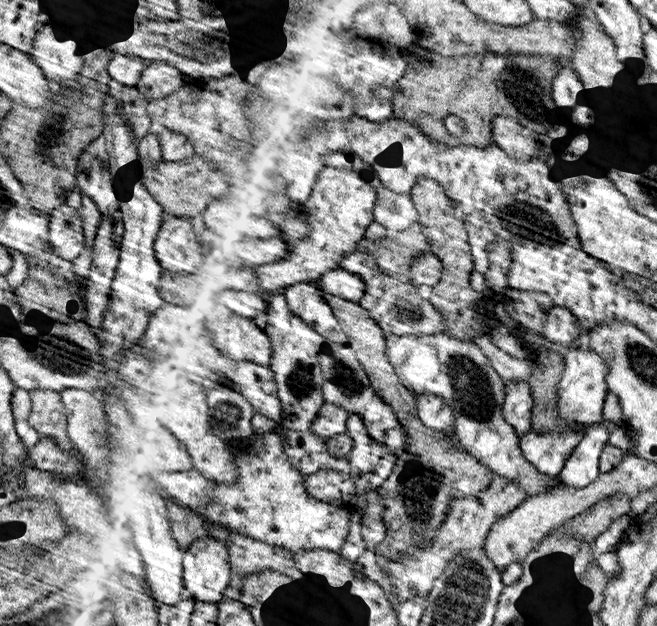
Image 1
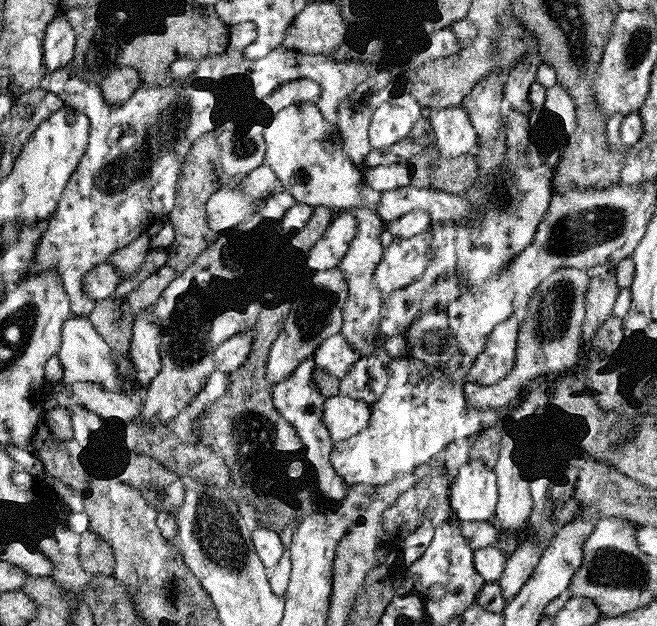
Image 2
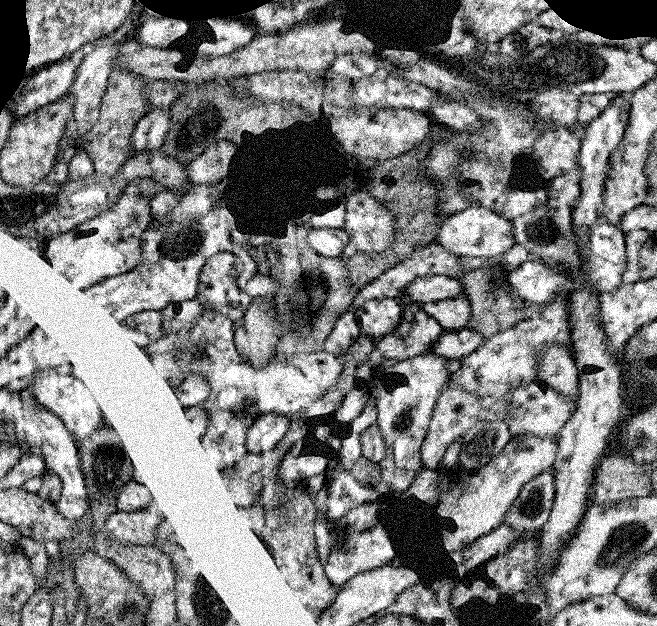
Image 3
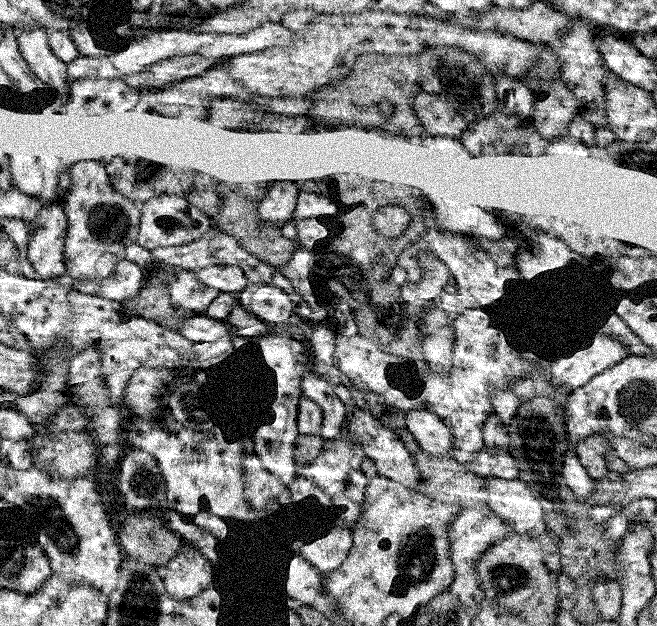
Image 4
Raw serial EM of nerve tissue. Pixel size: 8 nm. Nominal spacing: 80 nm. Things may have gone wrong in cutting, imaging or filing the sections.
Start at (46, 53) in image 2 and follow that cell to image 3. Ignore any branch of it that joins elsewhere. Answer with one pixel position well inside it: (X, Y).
(149, 133)

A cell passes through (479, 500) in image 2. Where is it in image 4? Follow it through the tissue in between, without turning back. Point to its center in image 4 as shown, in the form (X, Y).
(189, 575)

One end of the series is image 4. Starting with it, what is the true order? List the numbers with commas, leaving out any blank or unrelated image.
4, 3, 1, 2

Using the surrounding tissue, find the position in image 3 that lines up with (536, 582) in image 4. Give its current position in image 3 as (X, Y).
(103, 611)

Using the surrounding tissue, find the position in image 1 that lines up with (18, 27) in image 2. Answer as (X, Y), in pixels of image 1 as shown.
(608, 62)

